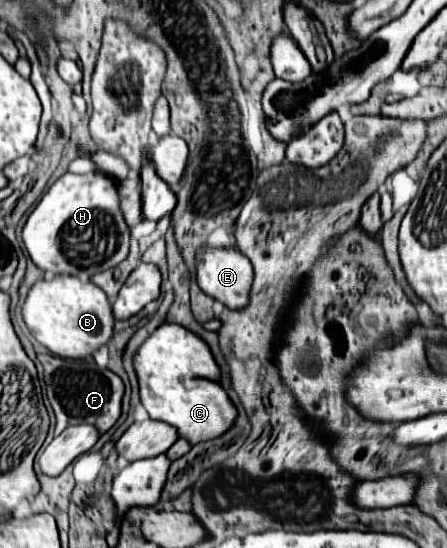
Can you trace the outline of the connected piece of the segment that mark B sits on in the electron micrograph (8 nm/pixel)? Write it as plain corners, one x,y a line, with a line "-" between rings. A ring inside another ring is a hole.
54,275
52,279
40,279
36,281
30,291
28,297
22,305
22,317
26,327
30,329
32,337
44,345
50,353
58,355
58,357
68,357
68,359
84,359
88,355
92,355
100,345
106,345
112,337
112,309
108,305
106,293
102,293
102,289
98,289
92,281
84,283
74,275

